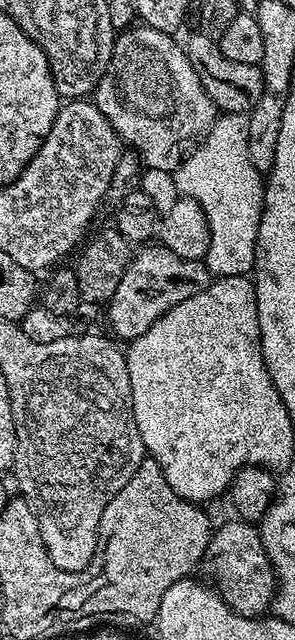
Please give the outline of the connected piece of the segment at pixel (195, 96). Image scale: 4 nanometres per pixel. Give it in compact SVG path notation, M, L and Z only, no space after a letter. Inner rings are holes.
M146 26L120 31L109 66L93 93L93 103L109 118L120 141L139 157L142 167L170 173L183 163L217 119L215 103L201 86L184 45L175 39L174 35Z

